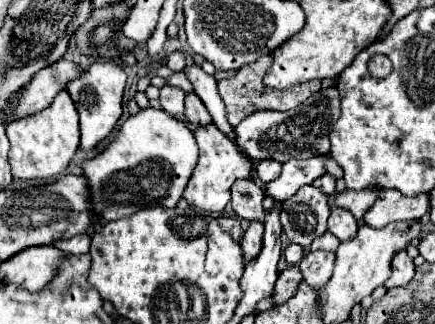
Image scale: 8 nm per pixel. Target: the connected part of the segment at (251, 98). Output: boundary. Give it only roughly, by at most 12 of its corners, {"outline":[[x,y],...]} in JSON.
{"outline":[[273,55],[217,81],[227,119],[237,127],[261,111],[295,109],[321,87],[319,81],[291,91],[263,85]]}

